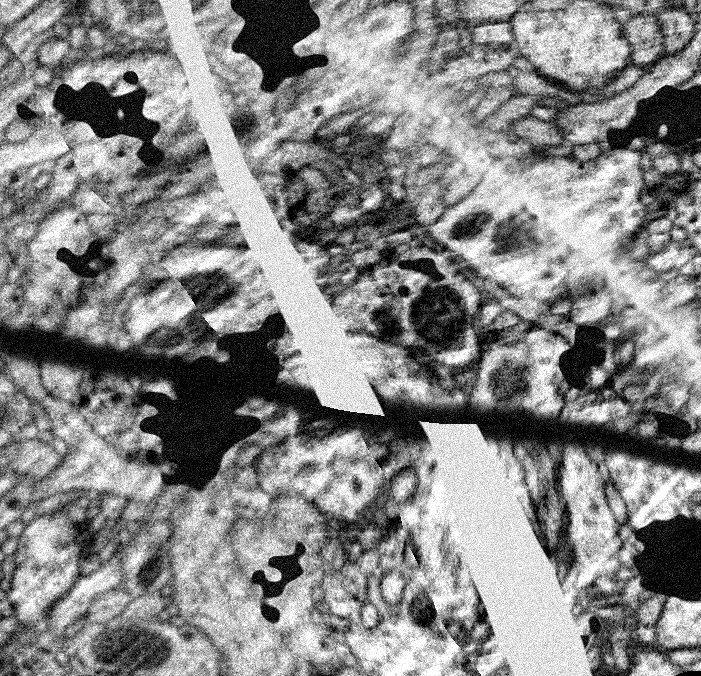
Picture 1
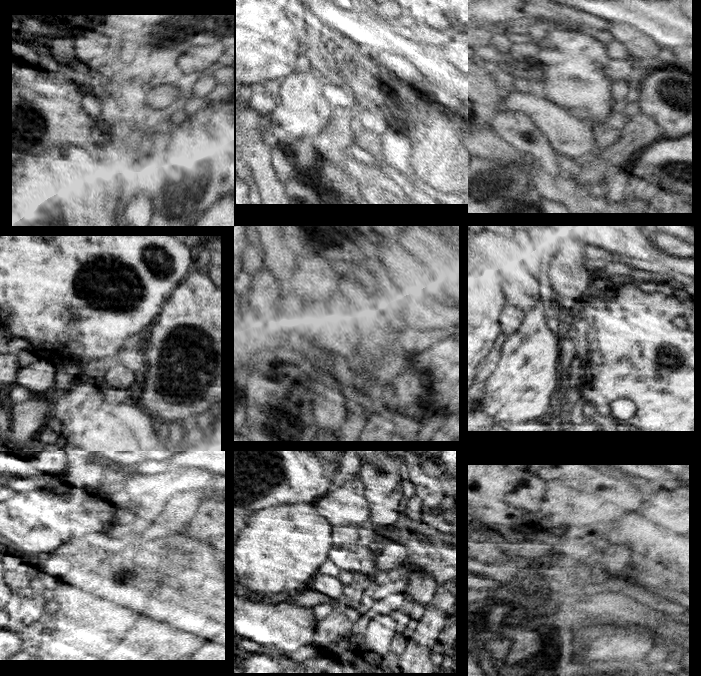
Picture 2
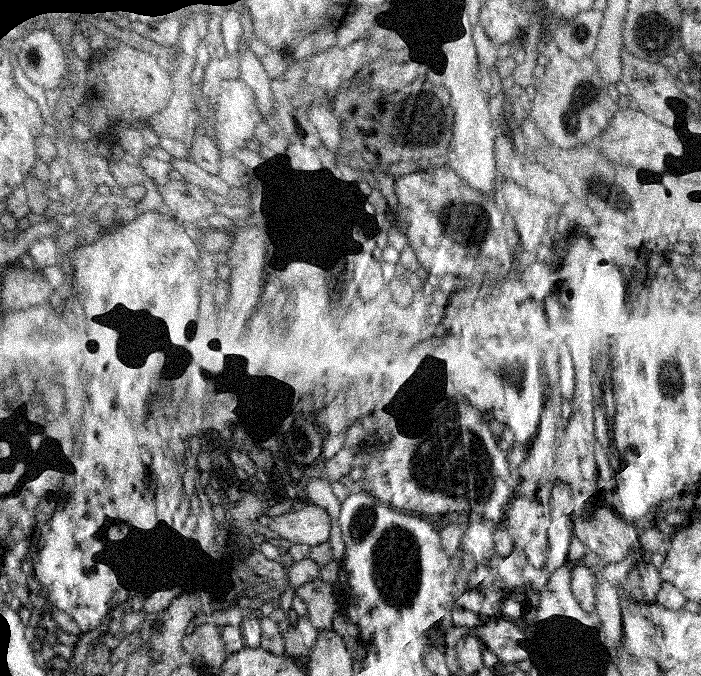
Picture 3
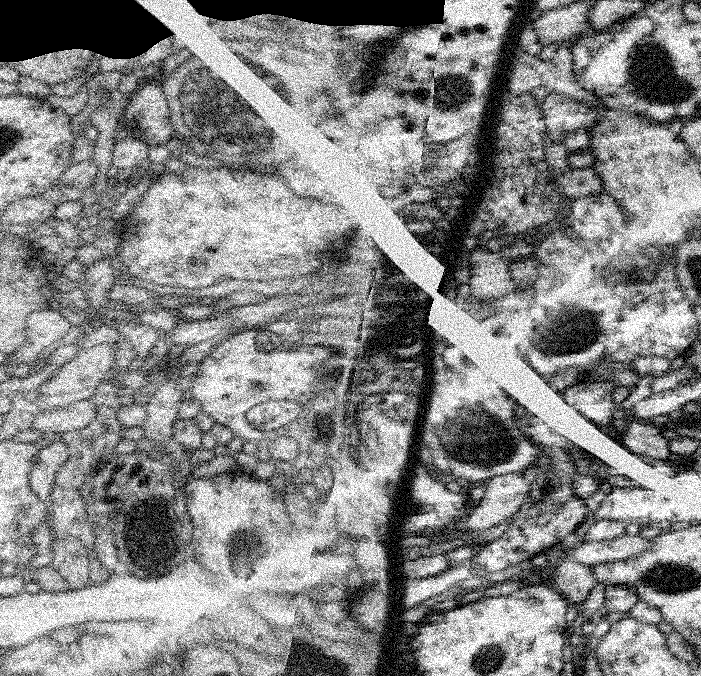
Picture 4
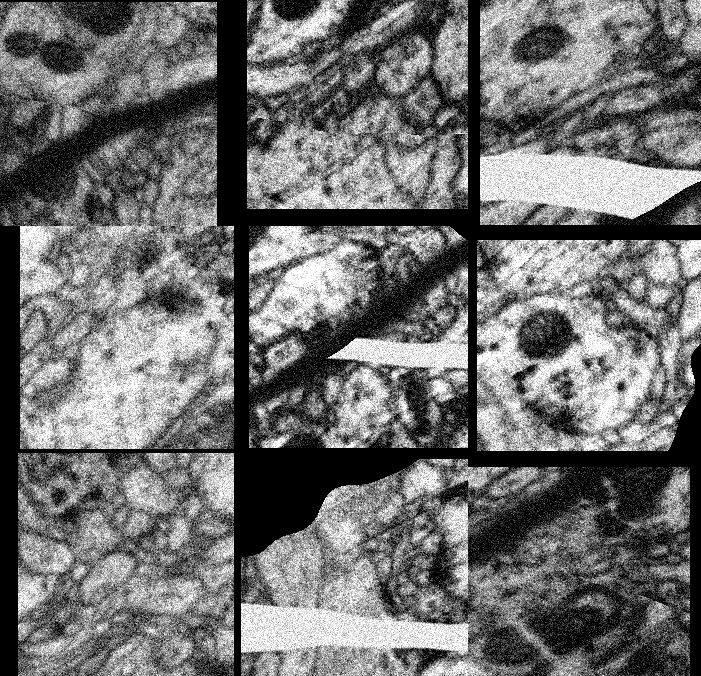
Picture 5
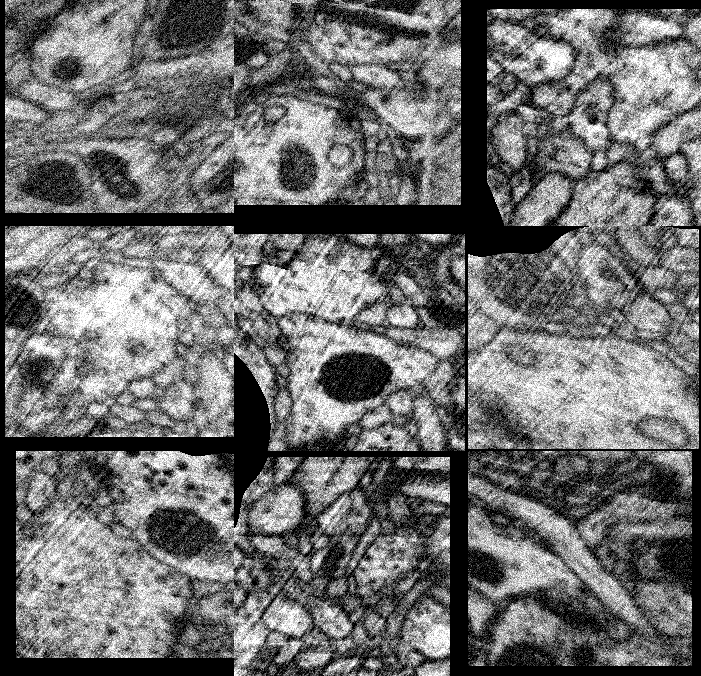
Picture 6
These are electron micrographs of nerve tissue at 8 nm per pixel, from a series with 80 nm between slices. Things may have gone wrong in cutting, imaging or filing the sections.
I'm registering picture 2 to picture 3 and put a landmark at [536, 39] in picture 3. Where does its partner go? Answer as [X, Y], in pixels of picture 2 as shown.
[534, 79]

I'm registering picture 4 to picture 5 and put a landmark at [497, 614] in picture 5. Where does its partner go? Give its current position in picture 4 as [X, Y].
[335, 402]

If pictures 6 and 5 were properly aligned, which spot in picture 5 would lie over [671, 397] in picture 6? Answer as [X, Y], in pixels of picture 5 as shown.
[60, 436]

